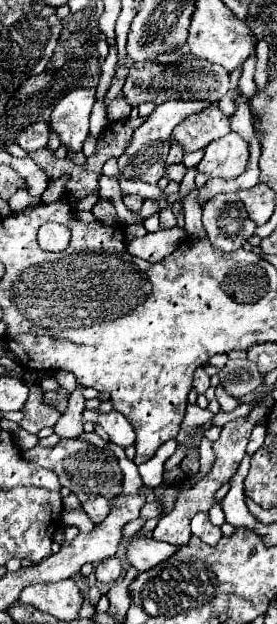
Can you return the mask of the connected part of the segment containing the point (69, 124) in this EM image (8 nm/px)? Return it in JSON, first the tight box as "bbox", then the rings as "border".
{"bbox":[50,89,94,155],"border":[[[74,89],[52,111],[50,125],[58,133],[60,143],[72,155],[82,151],[82,143],[88,137],[92,105],[94,89]]]}

